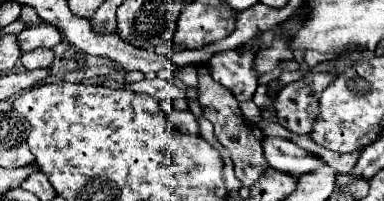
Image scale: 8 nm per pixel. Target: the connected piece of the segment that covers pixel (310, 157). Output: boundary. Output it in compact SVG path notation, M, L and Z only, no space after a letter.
M266 138L264 152L266 152L266 162L272 168L286 172L294 178L300 178L302 174L308 174L326 164L318 154L304 150L298 144L284 138Z

